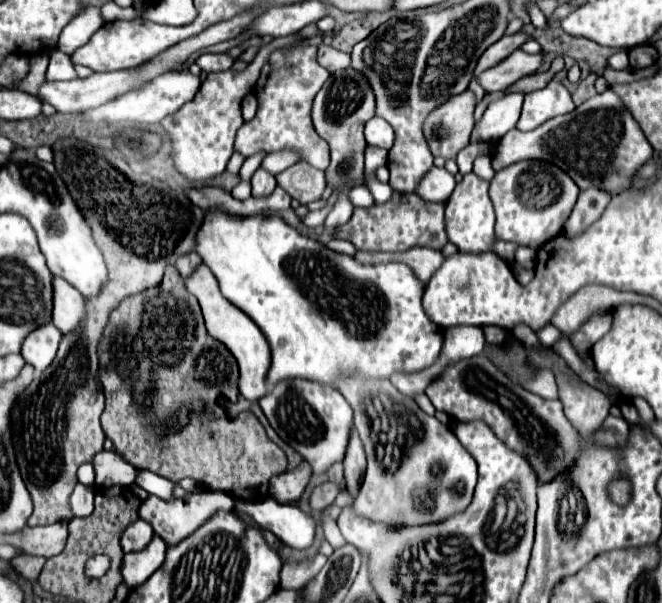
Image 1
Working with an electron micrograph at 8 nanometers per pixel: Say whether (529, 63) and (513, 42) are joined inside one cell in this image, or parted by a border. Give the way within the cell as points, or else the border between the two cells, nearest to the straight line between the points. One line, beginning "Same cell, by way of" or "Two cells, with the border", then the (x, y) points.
Two cells, with the border (476, 77), (480, 76), (485, 70), (497, 66), (499, 62), (505, 60), (515, 50), (520, 49)

